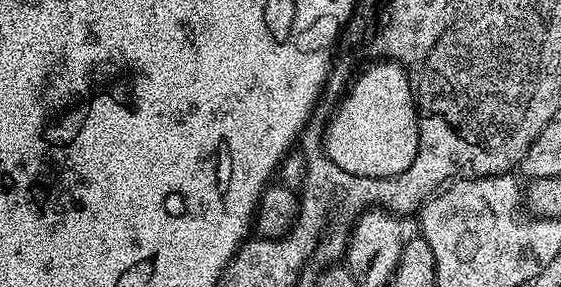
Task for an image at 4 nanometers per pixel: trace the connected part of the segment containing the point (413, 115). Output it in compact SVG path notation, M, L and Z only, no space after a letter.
M398 62L388 63L392 64L370 64L362 73L359 71L345 89L344 95L337 101L326 125L324 135L326 157L336 162L340 170L348 170L348 174L368 178L395 176L406 172L418 153L420 112L416 107L416 92L410 83L410 77L406 75L405 67Z

